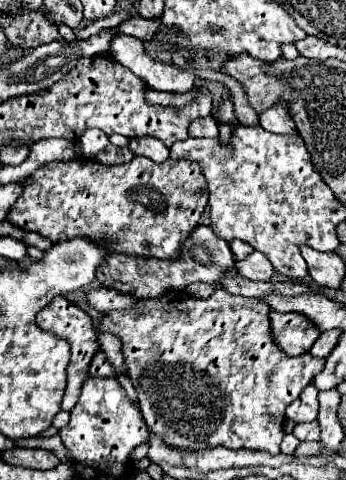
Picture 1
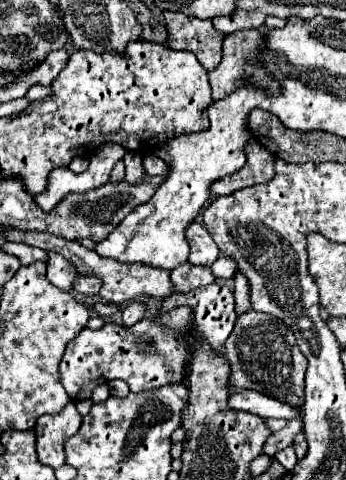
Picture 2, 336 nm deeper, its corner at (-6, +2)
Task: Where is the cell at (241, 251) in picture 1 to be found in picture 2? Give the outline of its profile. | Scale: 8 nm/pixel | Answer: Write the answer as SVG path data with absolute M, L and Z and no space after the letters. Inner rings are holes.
M238 272L234 276L234 298L236 298L236 314L244 314L246 310L250 310L250 288L248 288L248 280Z

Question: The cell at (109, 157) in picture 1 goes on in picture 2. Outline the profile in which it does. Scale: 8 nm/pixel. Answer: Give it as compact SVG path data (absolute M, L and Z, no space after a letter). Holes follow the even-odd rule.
M154 154L146 156L142 164L144 164L144 168L146 168L146 174L148 174L148 176L164 176L164 174L168 172L166 162L164 162L164 160L160 160L160 158L158 158L158 156L154 156Z

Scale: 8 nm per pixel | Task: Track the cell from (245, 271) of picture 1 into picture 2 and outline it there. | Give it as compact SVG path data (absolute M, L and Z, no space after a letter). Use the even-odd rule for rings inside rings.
M182 264L170 272L170 282L172 282L172 292L188 292L192 288L200 288L206 284L212 284L216 278L212 276L210 268L206 266L192 266L192 264Z

